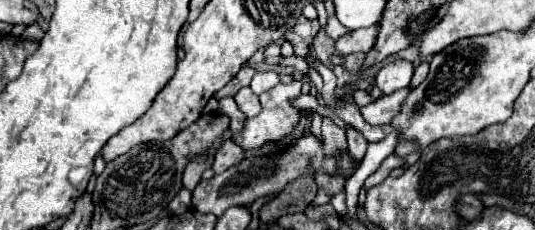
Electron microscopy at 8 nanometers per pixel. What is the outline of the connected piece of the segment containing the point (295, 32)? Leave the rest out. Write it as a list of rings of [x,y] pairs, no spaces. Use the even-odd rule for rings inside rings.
[[[304,16],[298,18],[298,22],[286,34],[286,40],[294,46],[296,56],[306,56],[308,54],[310,44],[312,44],[312,38],[316,36],[318,30],[320,30],[318,20],[306,20]]]

